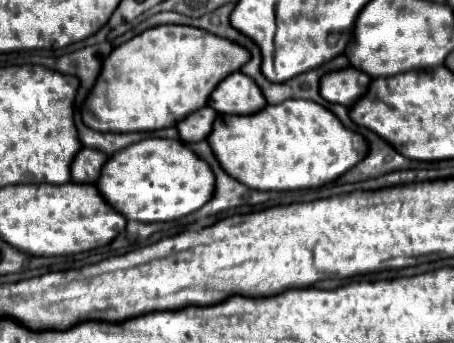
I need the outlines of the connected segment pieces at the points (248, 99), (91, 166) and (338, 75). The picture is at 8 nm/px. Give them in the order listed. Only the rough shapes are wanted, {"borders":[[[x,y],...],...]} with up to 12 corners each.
{"borders":[[[238,70],[216,86],[208,106],[250,114],[266,106],[258,84]],[[82,148],[72,162],[72,182],[98,180],[108,154]],[[350,66],[322,76],[320,94],[352,106],[372,78]]]}

